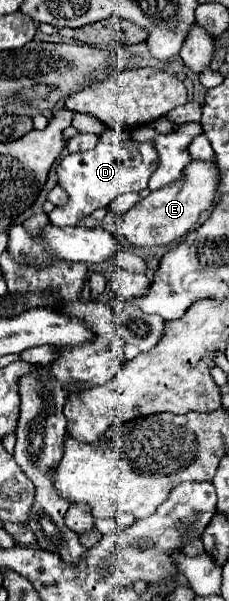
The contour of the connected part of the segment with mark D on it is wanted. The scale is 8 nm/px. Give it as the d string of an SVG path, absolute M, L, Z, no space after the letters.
M105 129L99 137L99 143L89 151L69 153L57 167L57 181L67 191L69 201L61 207L55 207L49 213L51 223L61 225L79 225L79 221L91 215L99 207L109 207L109 203L121 193L135 191L147 187L149 177L159 165L159 155L153 143L139 143L131 139L129 131Z

